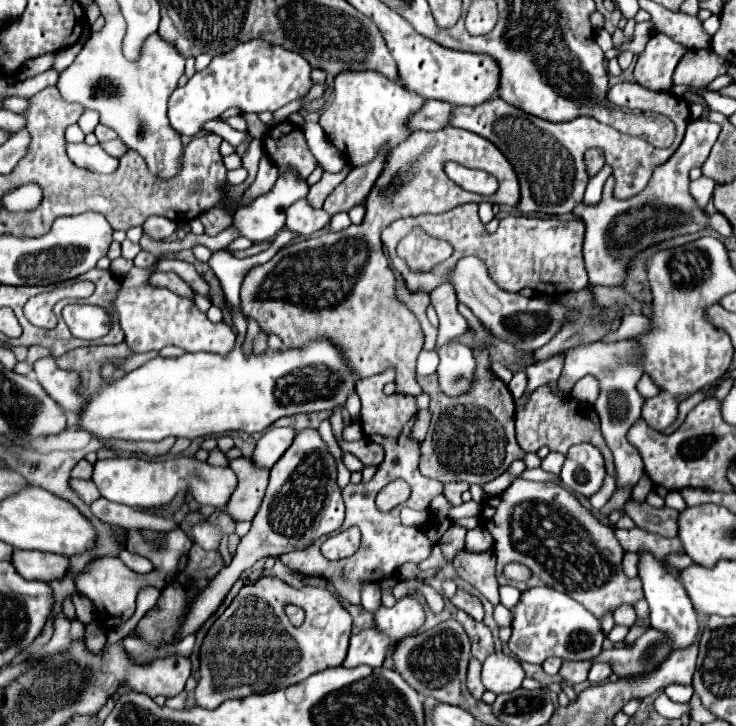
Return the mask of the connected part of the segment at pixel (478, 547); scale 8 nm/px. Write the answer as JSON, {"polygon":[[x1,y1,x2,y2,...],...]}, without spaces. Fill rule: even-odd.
{"polygon":[[474,527,466,533,466,551,470,553,484,553,490,551,494,545,492,535,488,535,488,531,484,527]]}

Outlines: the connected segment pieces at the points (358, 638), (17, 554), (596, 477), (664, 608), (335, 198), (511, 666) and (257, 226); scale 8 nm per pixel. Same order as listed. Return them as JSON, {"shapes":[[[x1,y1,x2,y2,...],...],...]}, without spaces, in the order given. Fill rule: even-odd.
{"shapes":[[[406,595,402,599,398,599,394,603,394,607,384,607,380,605,376,611,374,611,374,621,368,629,360,631,358,635,350,637,350,647,348,647,348,657,344,659,344,667,358,667,358,665,370,665,370,667,382,667,388,651,392,647,396,647,402,639,414,635,420,631,420,627,424,625,426,621,426,613,424,613,424,607,422,603,412,597,412,595]],[[14,549,10,561,24,579,38,579,38,581,50,581,62,577,68,569,66,557,56,553,44,553,44,551]],[[580,443,568,451,566,463,560,473,560,479,568,491,590,497,600,491,604,477,604,459,594,445]],[[638,551,640,553,640,561,638,561,638,577,642,579,644,585,644,597,650,605,650,621,652,627,666,633,672,639,672,647,674,649,684,649,688,647,696,633,698,633,698,613,694,611,680,579,672,573,666,571,664,563,660,559,656,559,650,551]],[[380,151,380,159,374,159,364,167,354,167,348,173,348,177,326,197,324,211,328,215,334,215,362,203,368,191,372,189,374,181,378,179,382,167,384,167,384,151]],[[502,651,488,655,488,659,482,663,482,683,488,691,496,695,518,689,522,679,524,679,522,665]],[[286,171,284,175,278,177,274,189,266,195,260,195,252,205,248,207,240,207,240,211,236,211,236,217,234,217,234,227,248,239,252,239,254,243,260,243,260,241,266,241,266,239,274,239,276,233,284,227,286,223,286,209,308,195,308,185,306,181,298,179,298,175,294,171]]]}

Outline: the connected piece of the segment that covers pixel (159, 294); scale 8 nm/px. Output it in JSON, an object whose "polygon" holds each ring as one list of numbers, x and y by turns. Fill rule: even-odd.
{"polygon":[[134,267,122,281,122,287,114,301,114,311,118,313,118,321,124,331,124,343,128,343,132,353,160,351,162,347,176,345,192,353,208,351,226,355,236,341,230,325,226,325,224,321,212,323,190,297,176,295,174,291,162,287,152,287,148,283,148,271,138,267]]}

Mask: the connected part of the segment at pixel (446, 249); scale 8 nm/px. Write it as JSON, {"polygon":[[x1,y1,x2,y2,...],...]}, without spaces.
{"polygon":[[420,229,408,233,397,246,397,254,414,272,428,272,452,255,450,243,430,237]]}

